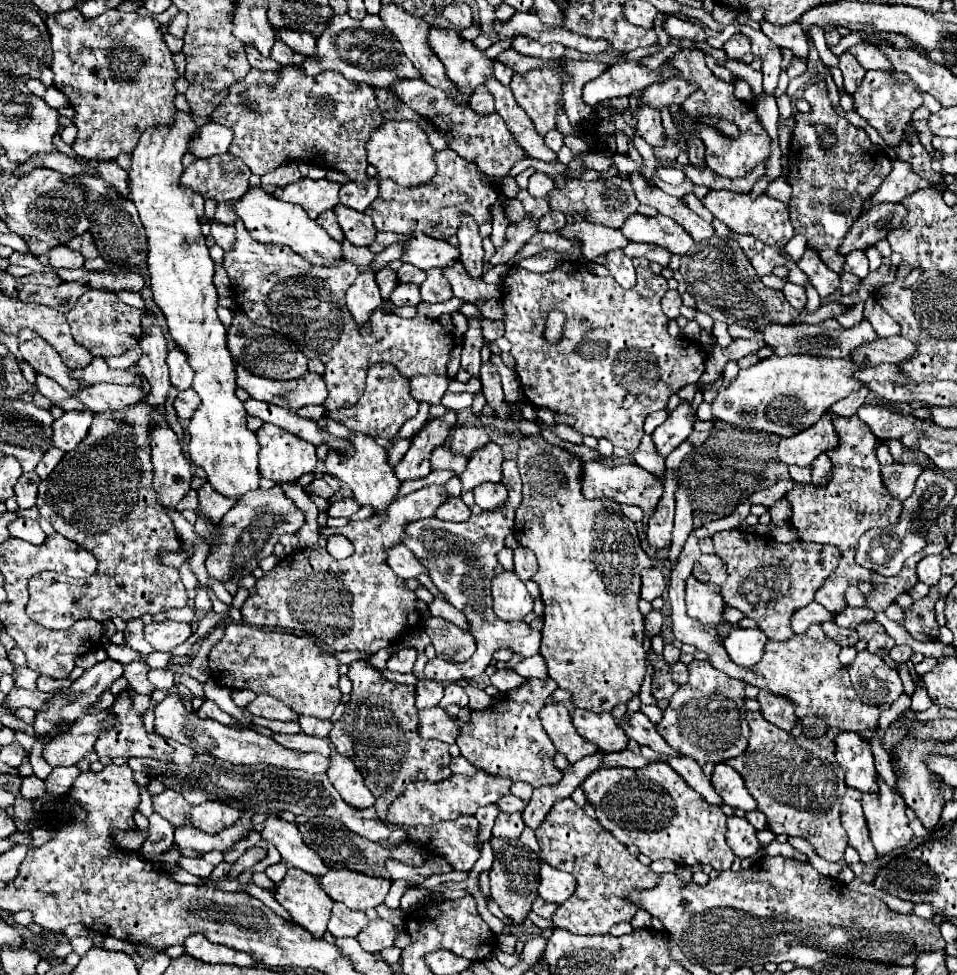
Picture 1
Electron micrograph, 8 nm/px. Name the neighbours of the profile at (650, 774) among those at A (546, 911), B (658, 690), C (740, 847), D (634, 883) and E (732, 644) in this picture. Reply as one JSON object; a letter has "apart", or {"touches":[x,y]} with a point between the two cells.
{"A":"apart","B":"apart","C":{"touches":[725,838]},"D":{"touches":[609,832]},"E":"apart"}

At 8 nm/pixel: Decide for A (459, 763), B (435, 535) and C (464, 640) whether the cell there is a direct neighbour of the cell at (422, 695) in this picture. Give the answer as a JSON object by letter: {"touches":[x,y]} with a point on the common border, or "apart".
{"A":"apart","B":{"touches":[433,679]},"C":"apart"}

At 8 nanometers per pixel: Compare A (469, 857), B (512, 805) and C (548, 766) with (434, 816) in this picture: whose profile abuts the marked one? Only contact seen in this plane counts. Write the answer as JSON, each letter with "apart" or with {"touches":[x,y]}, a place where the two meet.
{"A":{"touches":[463,815]},"B":{"touches":[501,797]},"C":{"touches":[495,775]}}

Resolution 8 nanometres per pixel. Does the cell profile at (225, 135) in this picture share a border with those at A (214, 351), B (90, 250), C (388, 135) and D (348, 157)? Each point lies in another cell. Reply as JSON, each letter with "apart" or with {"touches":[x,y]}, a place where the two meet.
{"A":{"touches":[191,139]},"B":"apart","C":"apart","D":{"touches":[229,129]}}

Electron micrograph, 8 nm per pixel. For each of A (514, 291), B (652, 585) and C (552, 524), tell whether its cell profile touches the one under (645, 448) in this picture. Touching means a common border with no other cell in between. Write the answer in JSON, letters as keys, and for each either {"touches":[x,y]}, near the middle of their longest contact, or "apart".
{"A":{"touches":[638,445]},"B":"apart","C":"apart"}

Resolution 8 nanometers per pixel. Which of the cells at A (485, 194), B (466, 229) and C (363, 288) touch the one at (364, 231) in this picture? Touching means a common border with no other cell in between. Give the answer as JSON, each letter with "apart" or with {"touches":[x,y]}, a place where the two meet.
{"A":{"touches":[372,220]},"B":"apart","C":"apart"}

